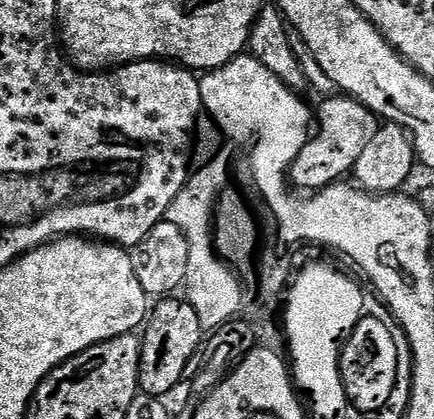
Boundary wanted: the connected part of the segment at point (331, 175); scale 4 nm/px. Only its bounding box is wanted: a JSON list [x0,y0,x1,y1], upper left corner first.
[290,94,382,190]

